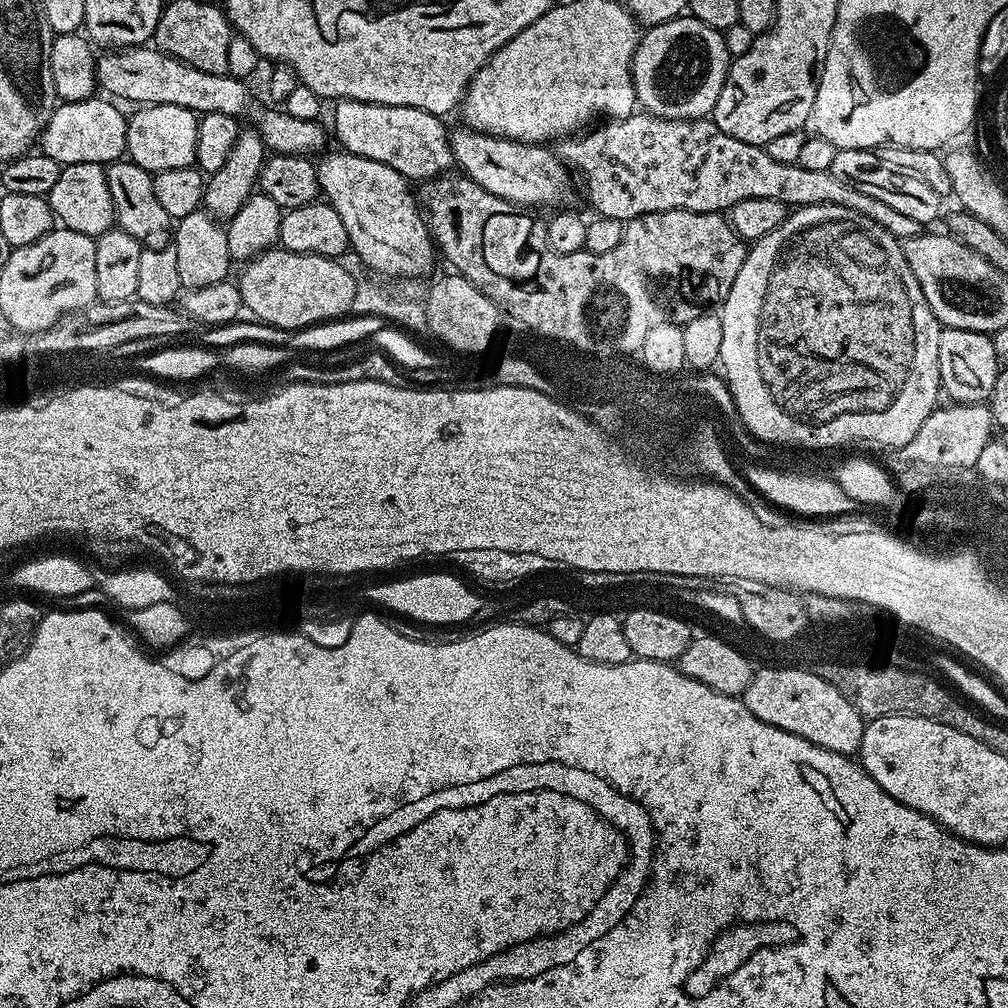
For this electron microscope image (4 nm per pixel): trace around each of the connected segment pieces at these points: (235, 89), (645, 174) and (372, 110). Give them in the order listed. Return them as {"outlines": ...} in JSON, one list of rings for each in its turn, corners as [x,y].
{"outlines":[[[[155,46],[108,50],[103,54],[105,56],[101,55],[96,61],[96,82],[101,89],[105,88],[109,92],[105,92],[109,97],[117,101],[133,100],[133,105],[136,106],[146,104],[182,106],[197,114],[213,112],[237,118],[249,116],[250,119],[256,120],[252,122],[257,134],[262,138],[265,149],[269,153],[281,156],[312,158],[329,147],[330,136],[326,128],[324,133],[323,123],[290,118],[288,112],[276,106],[263,108],[262,105],[256,104],[251,90],[247,88],[249,85],[239,80],[237,76],[206,74],[206,70],[198,70],[178,58],[168,56]]],[[[637,110],[632,115],[615,121],[612,127],[616,128],[600,128],[597,132],[588,130],[580,137],[573,134],[561,139],[554,148],[560,161],[569,170],[575,170],[578,176],[580,171],[580,176],[584,179],[584,192],[588,195],[596,216],[618,218],[627,222],[647,212],[662,210],[723,213],[746,198],[778,198],[778,202],[789,206],[837,204],[840,208],[849,208],[852,211],[849,213],[882,226],[901,242],[912,236],[921,235],[922,225],[914,222],[914,218],[906,218],[906,214],[885,206],[882,202],[878,202],[878,198],[870,198],[870,194],[862,194],[862,190],[854,190],[854,186],[850,186],[848,182],[834,178],[831,170],[823,172],[803,168],[798,163],[774,162],[774,158],[770,158],[767,147],[742,142],[742,138],[730,138],[730,134],[722,134],[722,130],[718,130],[718,126],[710,118],[667,120]]],[[[357,100],[335,101],[332,112],[334,140],[345,152],[382,162],[409,182],[432,180],[453,167],[452,142],[445,121],[414,106],[386,106]]]]}

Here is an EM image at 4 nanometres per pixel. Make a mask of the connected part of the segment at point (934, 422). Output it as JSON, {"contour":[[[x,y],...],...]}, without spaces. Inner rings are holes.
{"contour":[[[945,404],[938,406],[933,411],[914,438],[900,449],[891,449],[885,456],[884,466],[891,475],[898,475],[908,466],[914,464],[924,466],[932,470],[948,470],[950,468],[973,469],[978,457],[992,438],[994,425],[992,412],[983,404]]]}

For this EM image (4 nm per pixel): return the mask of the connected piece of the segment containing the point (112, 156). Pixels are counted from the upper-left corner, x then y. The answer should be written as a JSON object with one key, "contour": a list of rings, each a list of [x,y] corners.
{"contour":[[[94,94],[89,100],[82,102],[57,103],[38,141],[39,151],[54,158],[54,162],[61,166],[78,162],[94,162],[107,166],[121,159],[126,152],[128,121],[125,113],[120,113],[111,99],[103,99],[99,100],[99,95]]]}

